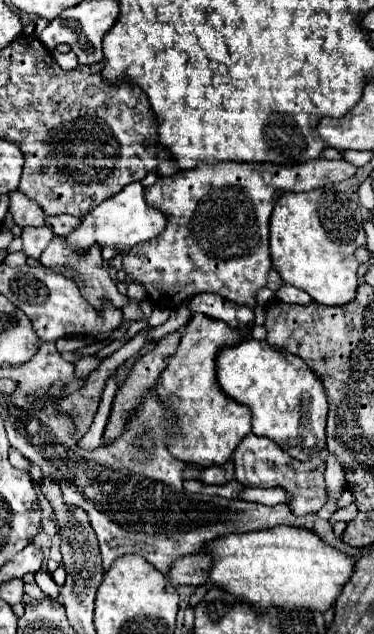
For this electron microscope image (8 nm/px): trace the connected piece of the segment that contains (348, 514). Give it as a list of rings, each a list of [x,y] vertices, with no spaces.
[[[351,504],[351,506],[347,506],[347,508],[337,510],[337,512],[329,518],[329,522],[331,522],[331,524],[337,524],[337,522],[351,522],[355,516],[357,516],[357,508],[355,508],[355,504]]]

